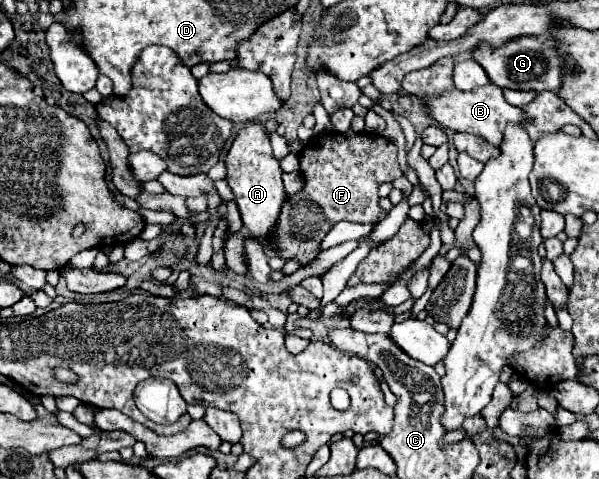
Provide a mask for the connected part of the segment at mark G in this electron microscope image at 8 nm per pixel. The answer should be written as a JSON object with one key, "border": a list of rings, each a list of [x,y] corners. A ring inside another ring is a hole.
{"border":[[[522,35],[520,39],[512,39],[512,43],[504,43],[504,47],[488,47],[482,43],[472,51],[472,59],[482,65],[488,79],[502,89],[520,89],[520,91],[558,91],[562,79],[562,57],[556,51],[556,41],[550,37]]]}

